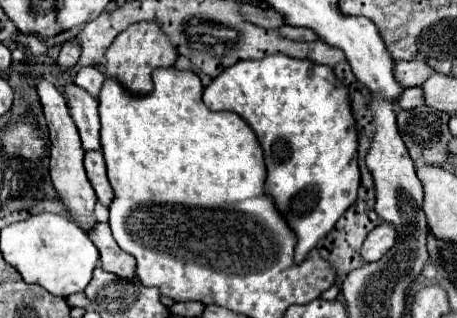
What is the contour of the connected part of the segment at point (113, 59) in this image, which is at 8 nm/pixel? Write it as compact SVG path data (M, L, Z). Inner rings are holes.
M134 23L126 31L122 31L114 43L108 47L104 59L104 75L116 79L126 87L130 95L148 95L152 91L152 71L158 67L172 67L176 63L178 53L166 41L166 35L154 23Z

